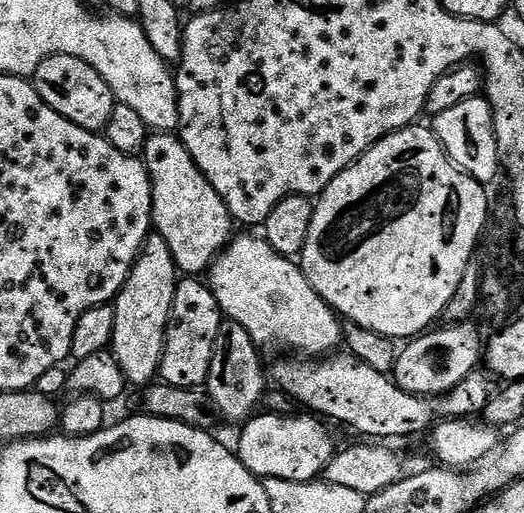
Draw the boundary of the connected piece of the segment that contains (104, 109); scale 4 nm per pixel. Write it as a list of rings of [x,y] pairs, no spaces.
[[[50,56],[34,71],[32,83],[35,90],[44,98],[56,114],[68,118],[76,126],[89,132],[101,133],[106,127],[108,118],[112,118],[112,110],[116,103],[112,90],[88,62],[80,62],[75,56]]]

